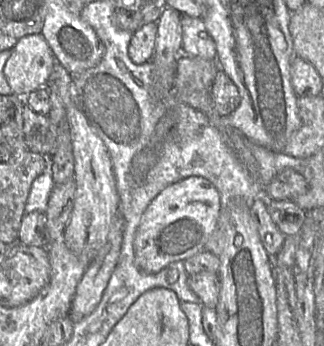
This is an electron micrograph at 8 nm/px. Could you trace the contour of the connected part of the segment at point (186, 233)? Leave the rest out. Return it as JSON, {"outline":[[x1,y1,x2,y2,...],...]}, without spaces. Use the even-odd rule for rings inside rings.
{"outline":[[190,176,166,187,151,201,141,217,134,239,136,266,154,274,205,249,207,240,218,228,221,208,219,191,204,177]]}

